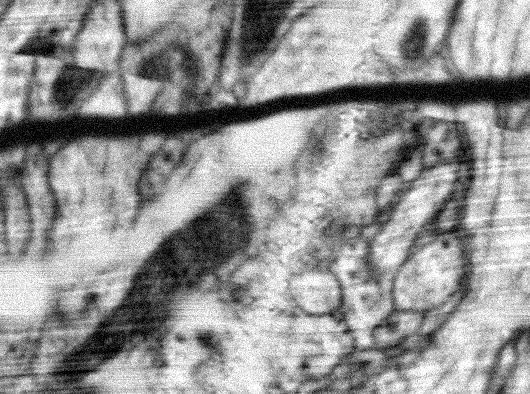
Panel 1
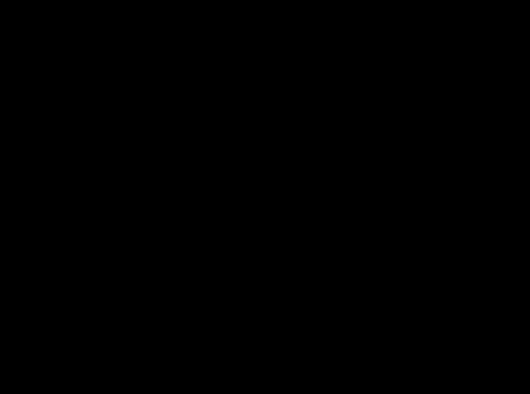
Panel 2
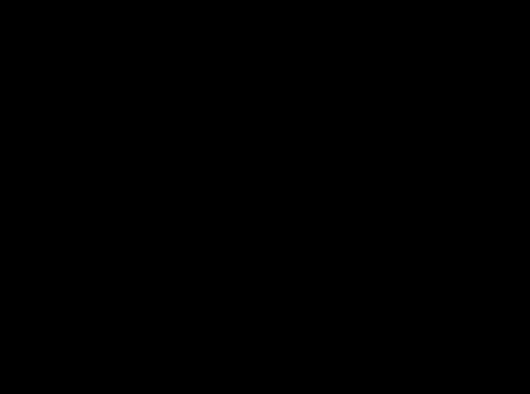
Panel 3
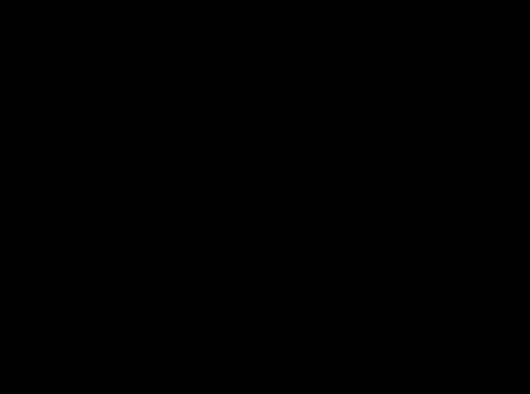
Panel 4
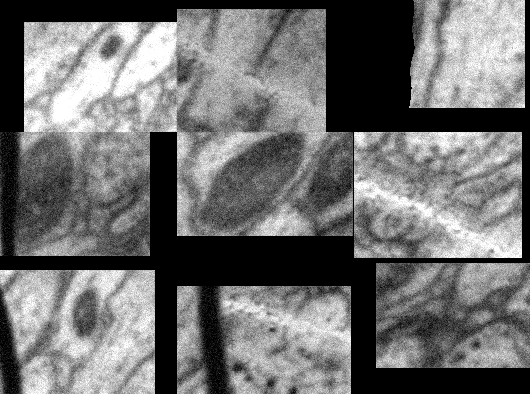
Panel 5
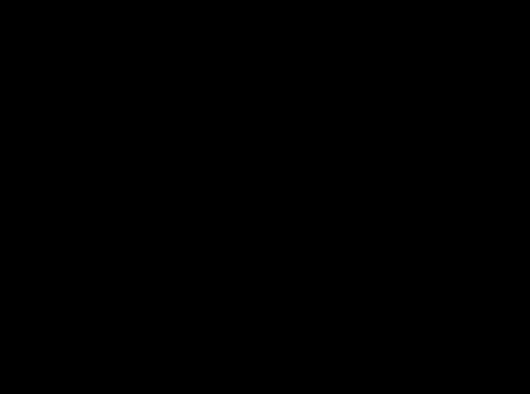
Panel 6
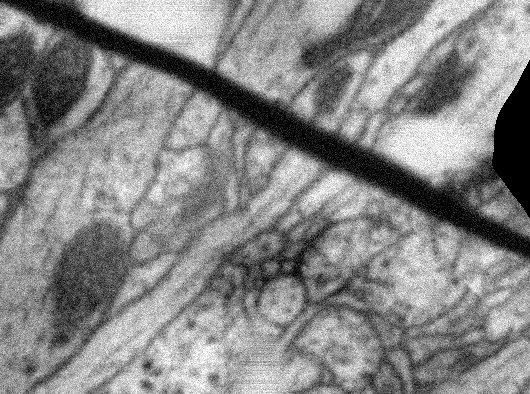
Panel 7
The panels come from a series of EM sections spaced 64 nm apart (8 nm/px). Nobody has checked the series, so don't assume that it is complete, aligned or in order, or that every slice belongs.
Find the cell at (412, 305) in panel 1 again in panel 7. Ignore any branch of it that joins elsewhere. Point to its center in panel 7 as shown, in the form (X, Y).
(420, 279)

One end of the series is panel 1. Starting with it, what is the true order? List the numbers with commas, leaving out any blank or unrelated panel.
1, 5, 7

